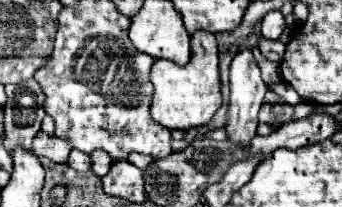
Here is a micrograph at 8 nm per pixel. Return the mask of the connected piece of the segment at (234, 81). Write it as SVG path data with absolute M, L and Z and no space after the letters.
M242 48L230 66L230 108L228 108L228 120L226 120L226 132L230 140L248 144L248 140L256 134L258 126L258 110L264 102L264 94L268 92L268 86L264 84L260 76L258 62L254 60L254 54L250 48Z

